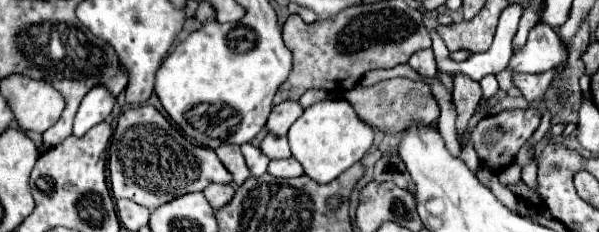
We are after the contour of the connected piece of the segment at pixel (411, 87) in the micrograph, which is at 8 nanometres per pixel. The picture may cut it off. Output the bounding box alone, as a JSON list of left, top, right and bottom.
[346,79,440,133]

